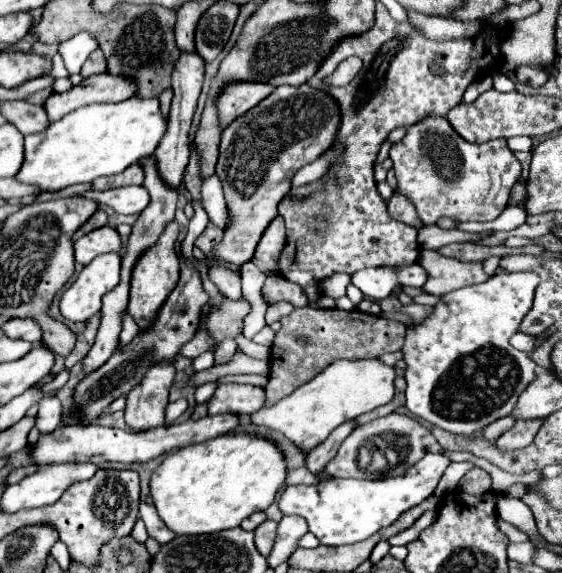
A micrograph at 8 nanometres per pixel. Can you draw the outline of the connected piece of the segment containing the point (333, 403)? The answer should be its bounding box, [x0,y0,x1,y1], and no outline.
[251,360,395,454]

